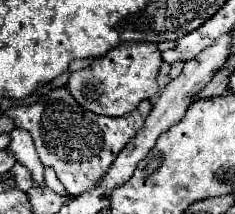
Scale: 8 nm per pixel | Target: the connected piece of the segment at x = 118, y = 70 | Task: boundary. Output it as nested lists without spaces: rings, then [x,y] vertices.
[[[122,43],[110,49],[104,57],[94,59],[92,65],[70,75],[66,89],[88,111],[96,115],[122,117],[136,109],[142,99],[150,99],[158,93],[156,75],[162,65],[162,57],[152,43]]]

